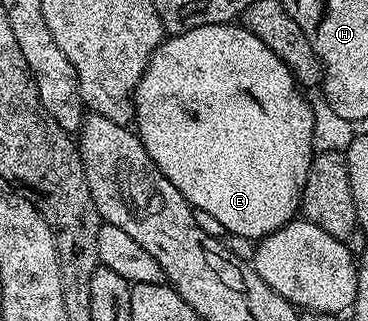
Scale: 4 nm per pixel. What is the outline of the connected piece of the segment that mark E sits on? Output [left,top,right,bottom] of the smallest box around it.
[133,25,315,241]

